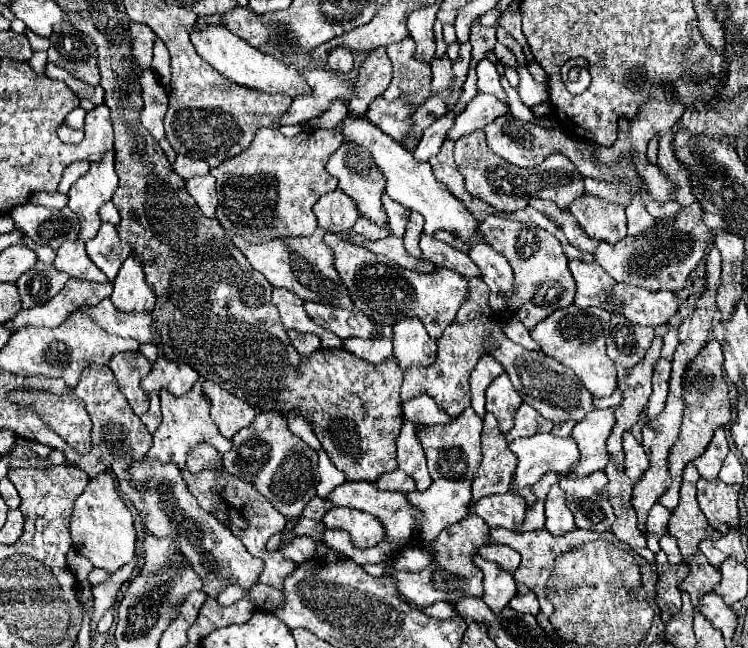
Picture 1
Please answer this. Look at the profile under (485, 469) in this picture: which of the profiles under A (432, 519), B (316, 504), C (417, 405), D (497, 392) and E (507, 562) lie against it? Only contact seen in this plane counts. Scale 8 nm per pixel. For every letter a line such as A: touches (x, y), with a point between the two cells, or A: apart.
A: touches (479, 462)
B: apart
C: apart
D: touches (497, 422)
E: apart

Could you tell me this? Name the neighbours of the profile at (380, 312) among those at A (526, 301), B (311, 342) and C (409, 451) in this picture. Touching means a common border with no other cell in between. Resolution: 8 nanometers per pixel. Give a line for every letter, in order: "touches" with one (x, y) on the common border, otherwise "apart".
A: apart
B: apart
C: apart

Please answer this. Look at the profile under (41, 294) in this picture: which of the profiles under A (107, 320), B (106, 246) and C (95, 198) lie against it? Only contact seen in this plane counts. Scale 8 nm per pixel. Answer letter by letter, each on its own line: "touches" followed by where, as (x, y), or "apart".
A: apart
B: apart
C: apart

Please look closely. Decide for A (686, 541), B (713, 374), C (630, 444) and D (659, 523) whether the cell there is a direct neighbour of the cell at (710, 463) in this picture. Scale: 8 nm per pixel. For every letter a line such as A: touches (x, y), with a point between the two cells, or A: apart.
A: touches (696, 469)
B: touches (706, 447)
C: apart
D: apart

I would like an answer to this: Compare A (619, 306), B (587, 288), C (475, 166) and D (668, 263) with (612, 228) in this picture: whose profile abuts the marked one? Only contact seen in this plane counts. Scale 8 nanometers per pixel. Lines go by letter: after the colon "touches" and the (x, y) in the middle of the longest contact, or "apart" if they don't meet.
A: apart
B: apart
C: touches (575, 200)
D: touches (612, 243)

